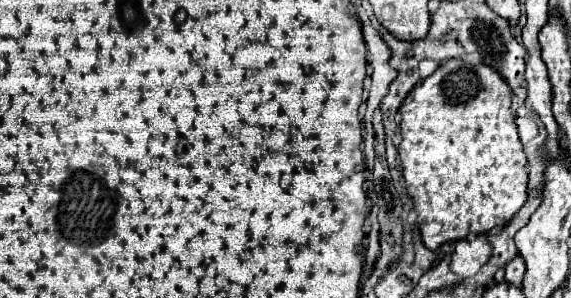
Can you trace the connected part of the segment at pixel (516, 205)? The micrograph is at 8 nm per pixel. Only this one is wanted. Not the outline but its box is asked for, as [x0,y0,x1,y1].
[399,58,527,250]

